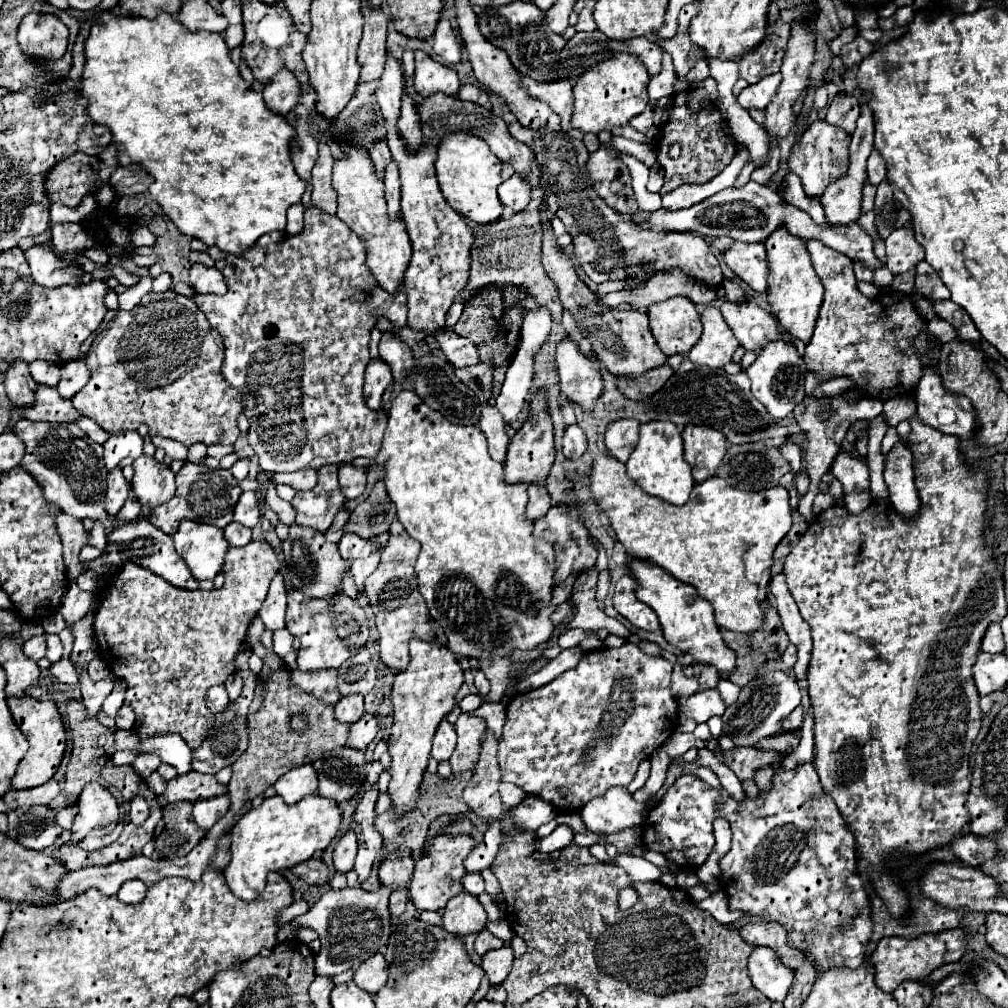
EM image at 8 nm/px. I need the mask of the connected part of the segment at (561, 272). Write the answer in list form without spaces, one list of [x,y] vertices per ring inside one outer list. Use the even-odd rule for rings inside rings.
[[[543,209],[543,267],[547,269],[549,277],[559,285],[559,297],[563,301],[563,307],[571,311],[581,333],[589,337],[595,355],[615,377],[639,377],[659,365],[665,365],[667,357],[661,353],[661,349],[653,339],[647,313],[607,309],[599,301],[599,297],[587,289],[587,285],[575,275],[571,257],[567,257],[557,245],[551,223],[545,219],[545,209]]]

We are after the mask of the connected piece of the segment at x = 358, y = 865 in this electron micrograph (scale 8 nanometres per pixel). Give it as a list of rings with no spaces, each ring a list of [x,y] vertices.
[[[373,785],[361,799],[357,811],[355,811],[355,833],[357,833],[357,845],[359,853],[355,859],[355,871],[359,875],[359,883],[363,883],[373,867],[373,859],[381,853],[383,841],[381,835],[375,831],[375,801],[379,797],[379,785]]]

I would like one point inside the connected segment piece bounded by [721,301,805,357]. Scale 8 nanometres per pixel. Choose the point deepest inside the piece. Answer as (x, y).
(754, 327)

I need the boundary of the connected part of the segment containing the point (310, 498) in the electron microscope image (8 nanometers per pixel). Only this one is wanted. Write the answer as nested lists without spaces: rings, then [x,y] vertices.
[[[325,465],[319,469],[319,481],[311,491],[297,491],[293,507],[297,509],[297,523],[315,527],[325,533],[337,511],[343,507],[345,497],[337,483],[337,465]]]

